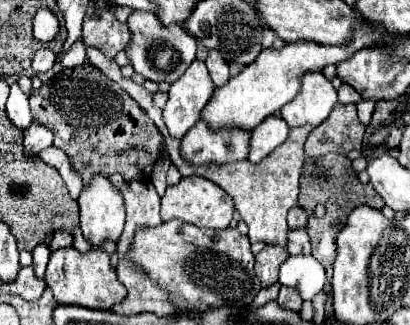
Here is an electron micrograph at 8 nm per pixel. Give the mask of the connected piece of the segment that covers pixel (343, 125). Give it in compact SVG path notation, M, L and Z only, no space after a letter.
M337 104L331 118L311 130L305 142L305 154L317 158L327 152L347 154L351 150L361 150L363 134L365 126L357 118L355 104Z

